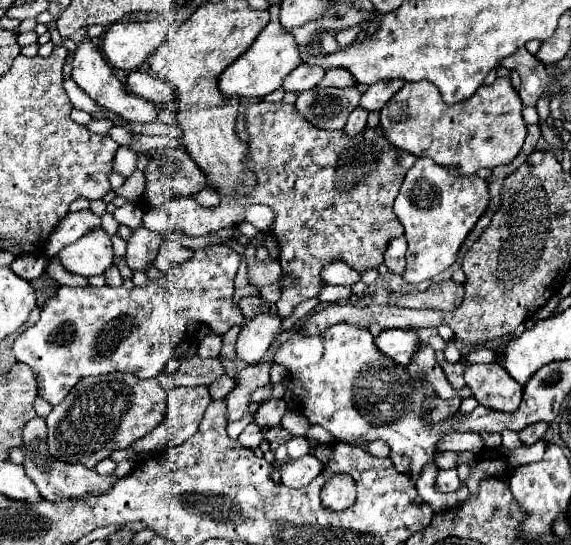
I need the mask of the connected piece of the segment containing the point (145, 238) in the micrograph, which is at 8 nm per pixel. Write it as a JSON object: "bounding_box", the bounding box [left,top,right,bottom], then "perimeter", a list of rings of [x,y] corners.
{"bounding_box":[126,227,164,269],"perimeter":[[[138,227],[132,231],[132,237],[128,239],[126,249],[126,263],[130,269],[146,269],[146,265],[156,261],[160,243],[164,237],[160,233],[148,231],[146,227]]]}

